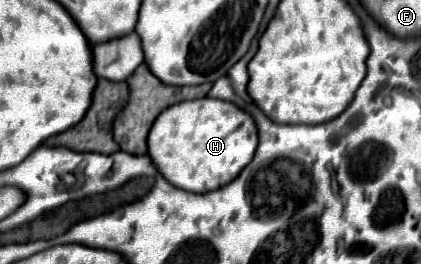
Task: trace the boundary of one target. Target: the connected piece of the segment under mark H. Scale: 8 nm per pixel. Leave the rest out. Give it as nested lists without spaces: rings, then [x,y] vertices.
[[[200,98],[166,108],[148,134],[148,156],[158,172],[176,188],[206,194],[232,182],[252,160],[258,146],[256,124],[232,102]]]

